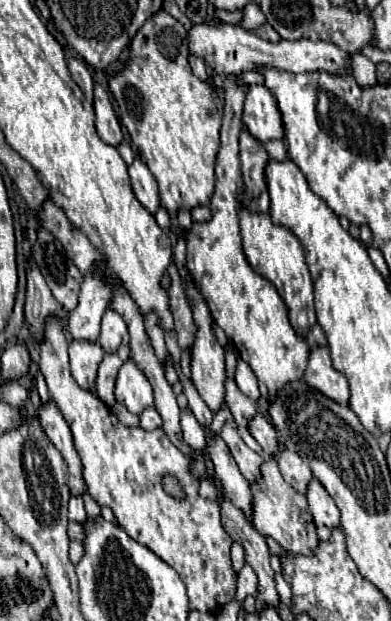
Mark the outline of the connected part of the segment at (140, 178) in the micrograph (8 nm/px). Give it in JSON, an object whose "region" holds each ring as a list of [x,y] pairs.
{"region":[[[136,157],[136,161],[128,167],[128,175],[130,175],[130,185],[132,191],[138,199],[138,203],[150,213],[154,215],[156,209],[160,207],[160,195],[158,195],[158,183],[152,177],[152,173],[146,169],[146,165]]]}

